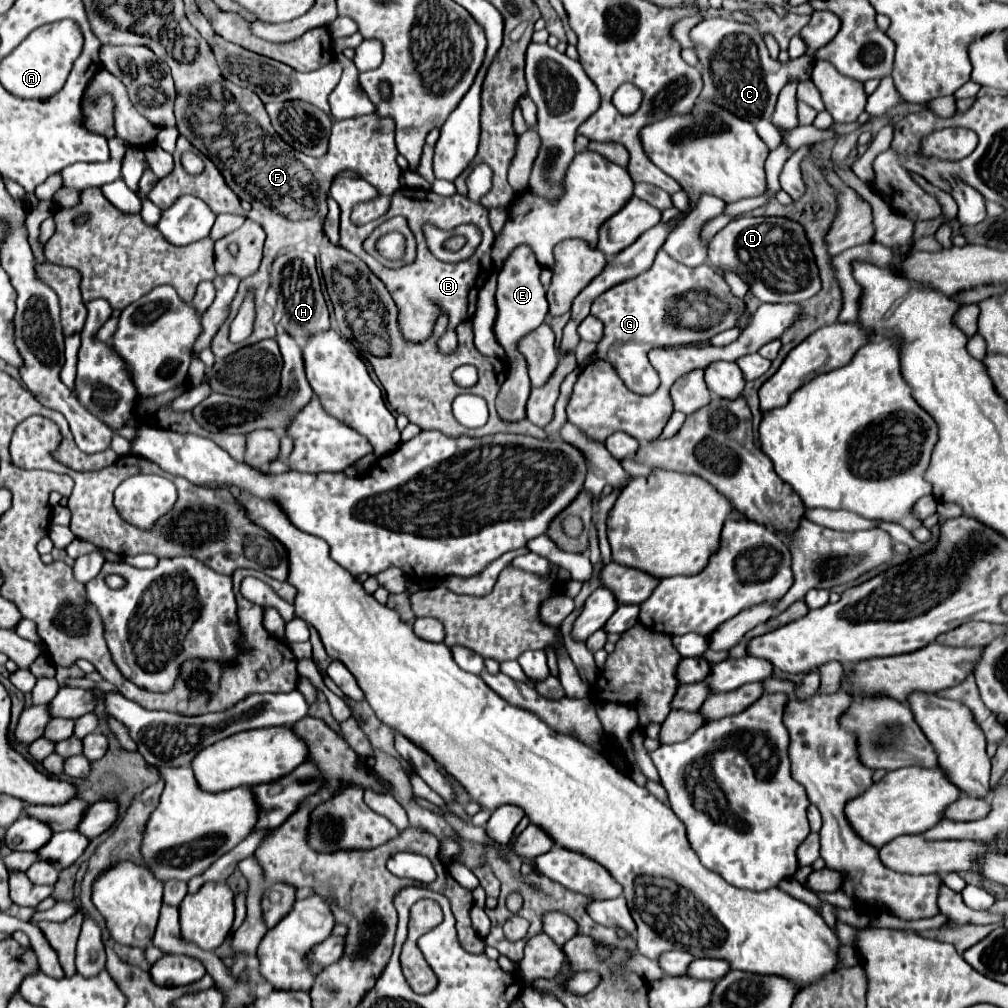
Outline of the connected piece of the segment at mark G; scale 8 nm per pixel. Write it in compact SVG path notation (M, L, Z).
M658 251L654 265L634 279L628 279L604 291L594 303L590 315L604 323L604 337L598 343L598 359L610 361L626 387L634 393L652 393L660 379L646 361L646 353L654 347L682 345L692 341L708 341L726 329L736 327L744 301L730 293L728 283L710 265L686 267L674 261L666 251Z

